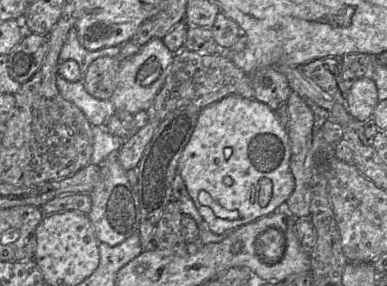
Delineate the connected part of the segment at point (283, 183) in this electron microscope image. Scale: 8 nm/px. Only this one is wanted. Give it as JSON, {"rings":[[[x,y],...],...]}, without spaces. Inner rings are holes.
{"rings":[[[229,95],[200,111],[195,130],[179,161],[178,173],[209,230],[217,235],[227,235],[241,226],[283,210],[295,186],[290,170],[290,158],[289,136],[286,128],[277,120],[275,111],[255,98]],[[262,179],[272,182],[271,199],[265,207],[258,203]]]}

